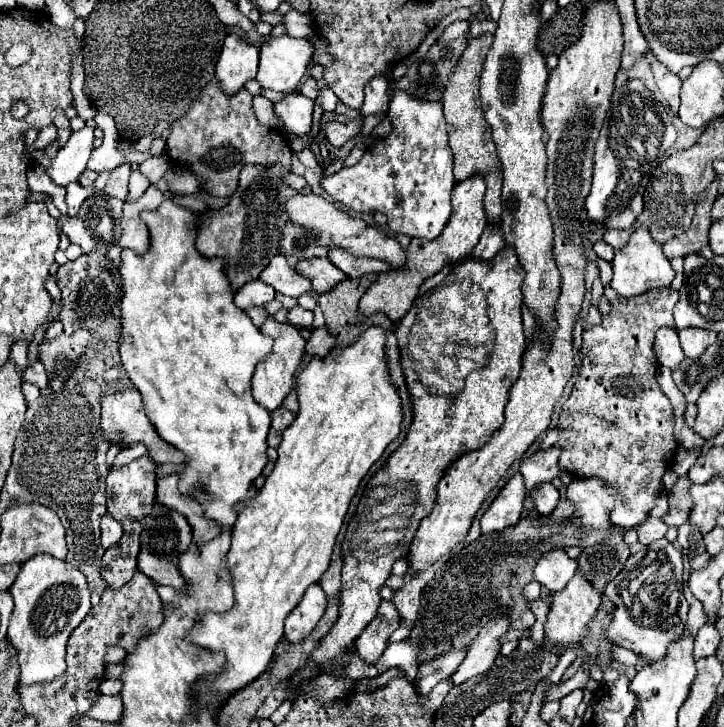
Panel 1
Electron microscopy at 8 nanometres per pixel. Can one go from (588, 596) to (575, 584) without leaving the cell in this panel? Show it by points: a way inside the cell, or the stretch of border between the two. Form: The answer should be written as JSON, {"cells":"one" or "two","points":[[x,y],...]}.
{"cells":"one","points":[[581,590]]}

